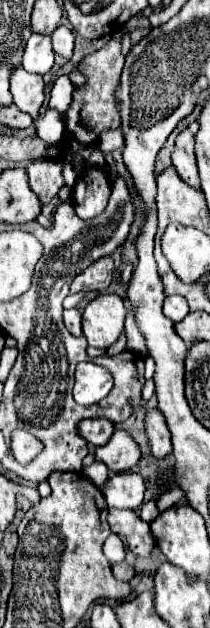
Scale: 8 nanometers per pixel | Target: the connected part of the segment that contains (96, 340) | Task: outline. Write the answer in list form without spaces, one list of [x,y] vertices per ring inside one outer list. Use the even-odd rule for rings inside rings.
[[[98,295],[82,315],[82,331],[90,347],[108,349],[124,331],[126,307],[120,295]]]

